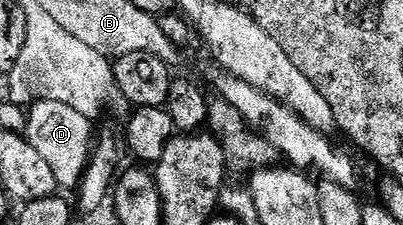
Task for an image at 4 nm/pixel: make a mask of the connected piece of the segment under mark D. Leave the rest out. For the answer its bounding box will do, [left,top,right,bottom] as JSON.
[27,101,94,187]

